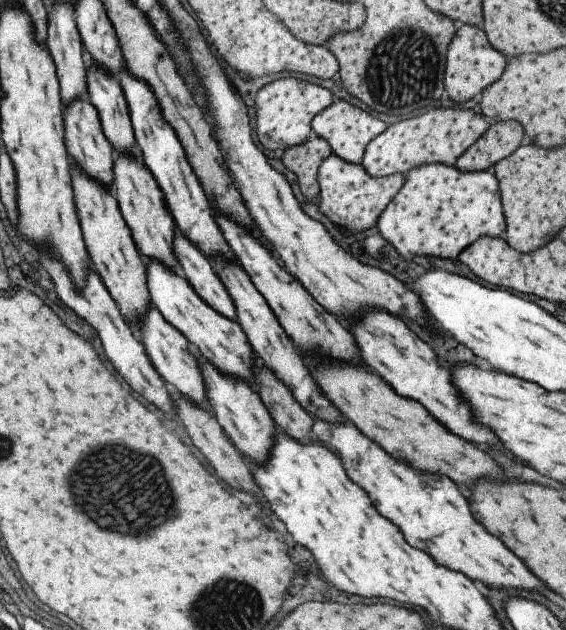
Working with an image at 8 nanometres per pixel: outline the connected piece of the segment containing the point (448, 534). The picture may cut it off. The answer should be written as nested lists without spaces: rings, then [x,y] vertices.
[[[314,420],[312,427],[310,427],[310,435],[323,447],[328,447],[334,455],[338,455],[348,479],[366,491],[366,495],[374,503],[374,509],[382,517],[386,517],[388,521],[398,525],[398,529],[402,531],[402,535],[404,535],[406,543],[410,543],[410,547],[424,551],[434,563],[438,563],[450,571],[458,571],[478,585],[482,581],[484,585],[488,585],[492,589],[544,591],[544,583],[540,579],[536,579],[526,569],[526,565],[518,557],[514,557],[496,537],[488,535],[482,529],[482,525],[472,519],[466,499],[460,495],[458,487],[450,479],[442,479],[440,475],[422,475],[420,471],[414,471],[412,467],[390,459],[390,455],[386,455],[374,441],[366,439],[352,422],[346,421],[342,425],[338,425]]]

